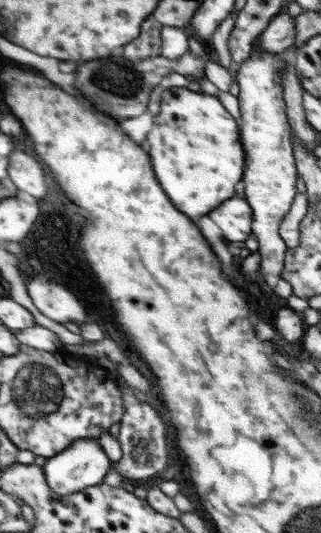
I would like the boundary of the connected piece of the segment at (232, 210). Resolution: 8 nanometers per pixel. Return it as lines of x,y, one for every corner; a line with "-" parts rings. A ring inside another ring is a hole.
229,199
209,217
223,229
223,235
233,242
245,242
253,235
254,209
246,199

